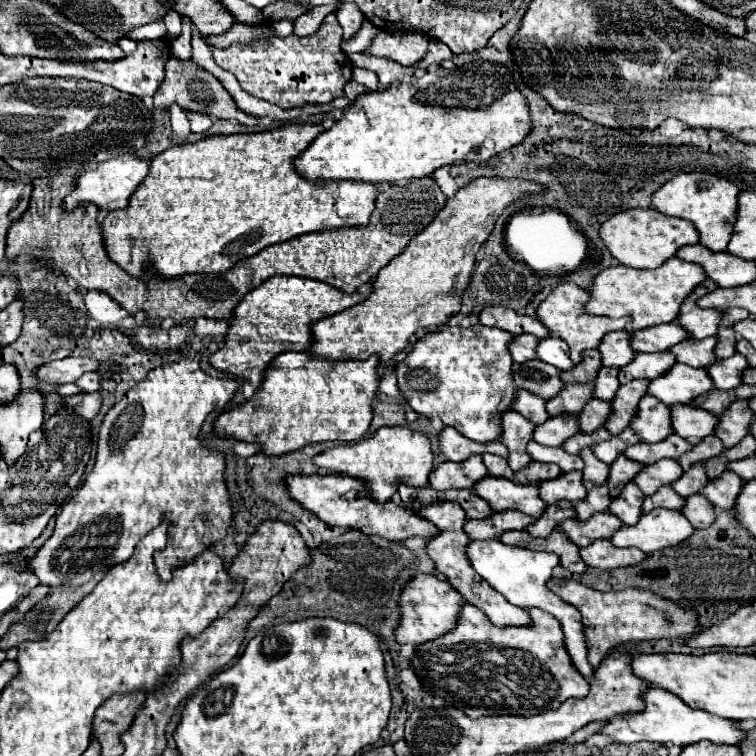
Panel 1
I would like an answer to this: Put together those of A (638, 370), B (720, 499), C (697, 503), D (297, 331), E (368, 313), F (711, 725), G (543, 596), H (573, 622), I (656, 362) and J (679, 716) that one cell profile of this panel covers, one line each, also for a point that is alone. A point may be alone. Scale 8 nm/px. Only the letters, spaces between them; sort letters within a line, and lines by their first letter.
A I
B
C
D
E
F J
G H

